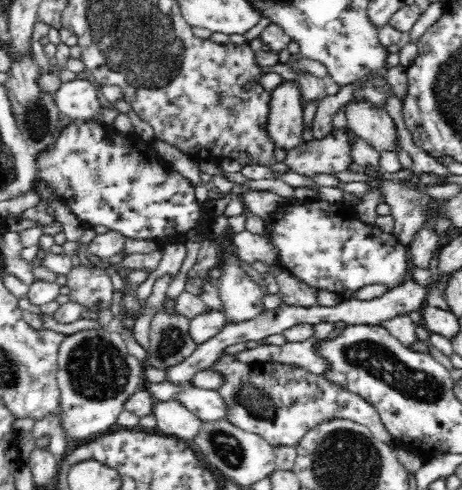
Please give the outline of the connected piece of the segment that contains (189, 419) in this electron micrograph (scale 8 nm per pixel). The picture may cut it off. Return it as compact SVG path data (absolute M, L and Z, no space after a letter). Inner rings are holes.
M174 399L154 400L151 414L156 418L159 434L164 432L189 443L194 440L201 422L200 418Z

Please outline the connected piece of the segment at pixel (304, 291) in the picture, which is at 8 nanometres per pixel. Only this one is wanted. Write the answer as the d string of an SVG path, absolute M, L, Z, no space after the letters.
M282 268L281 270L272 270L271 273L278 282L282 302L292 306L305 306L306 308L317 304L316 289L308 286L290 271Z

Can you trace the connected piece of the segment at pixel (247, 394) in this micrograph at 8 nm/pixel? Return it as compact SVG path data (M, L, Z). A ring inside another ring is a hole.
M224 354L215 360L210 369L224 376L224 384L218 386L218 396L226 405L226 418L238 428L263 436L272 446L295 446L306 430L331 415L341 415L367 426L378 440L394 450L399 445L382 425L378 411L358 394L346 392L322 375L315 375L298 366L254 364L241 360L238 354Z

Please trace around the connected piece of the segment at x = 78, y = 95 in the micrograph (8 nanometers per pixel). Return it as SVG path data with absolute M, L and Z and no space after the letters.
M91 79L62 82L56 92L55 104L70 119L86 122L96 120L101 109L98 93L99 87Z

